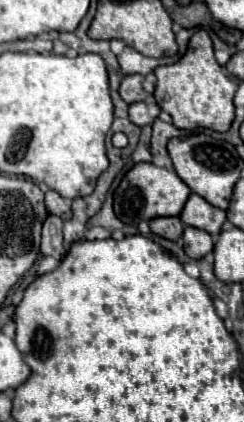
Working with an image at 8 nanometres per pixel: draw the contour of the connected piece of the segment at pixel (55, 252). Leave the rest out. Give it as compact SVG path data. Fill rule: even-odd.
M48 216L44 220L40 252L44 256L54 256L54 258L62 258L66 254L64 238L62 238L62 220L58 216Z

